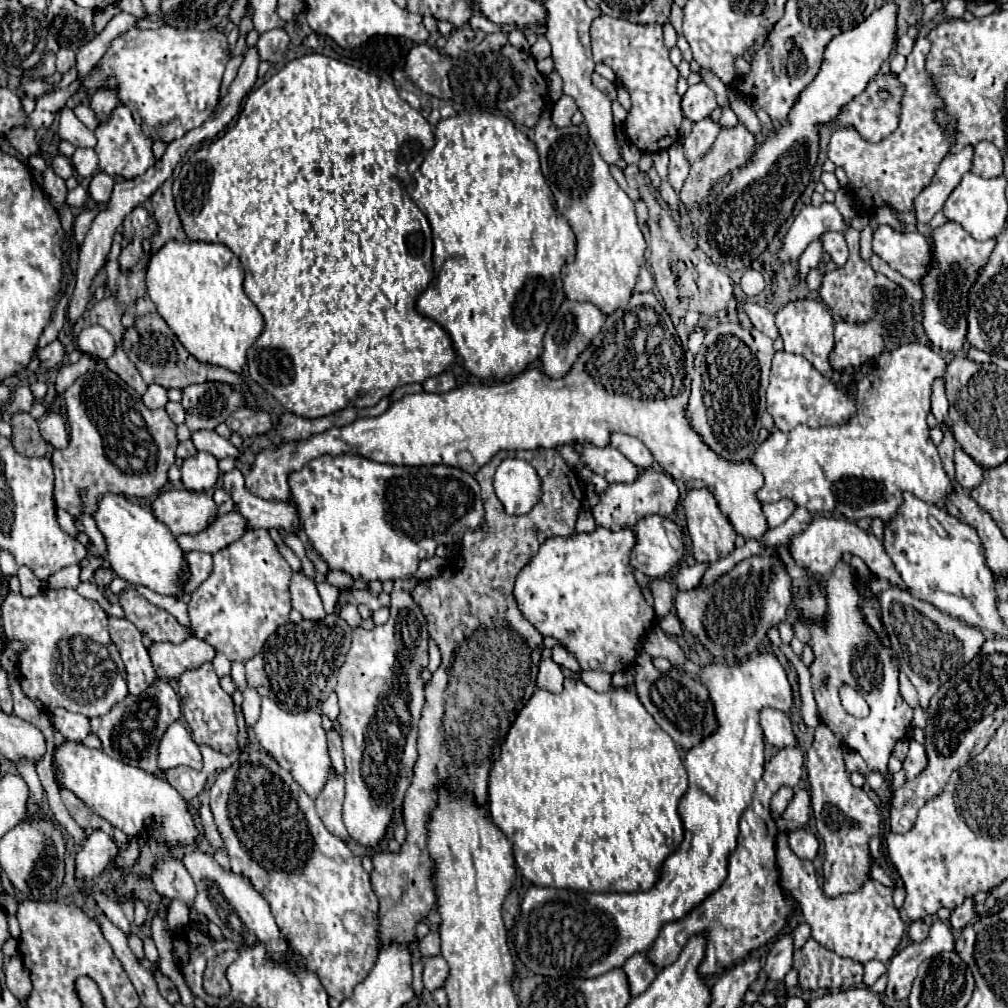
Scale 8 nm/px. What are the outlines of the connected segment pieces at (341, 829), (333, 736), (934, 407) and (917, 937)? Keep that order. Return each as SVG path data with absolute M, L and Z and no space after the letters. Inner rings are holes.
M335 775L329 779L329 783L325 785L325 789L317 795L315 805L317 805L317 813L323 819L325 827L339 839L347 841L347 829L343 825L343 817L341 817L341 807L343 807L343 795L345 795L345 781L341 775Z
M335 729L326 732L328 742L329 756L331 757L332 765L337 772L344 774L345 763L342 750L342 740Z
M937 377L937 381L933 383L933 395L931 395L931 413L935 415L935 419L939 423L945 421L947 415L947 397L945 397L945 381L941 377Z
M913 921L913 923L909 923L907 933L909 933L911 941L917 941L917 943L925 941L929 935L929 925L925 921Z

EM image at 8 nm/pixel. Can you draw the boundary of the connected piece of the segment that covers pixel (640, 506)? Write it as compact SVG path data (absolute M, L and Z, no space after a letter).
M645 469L639 473L637 481L633 481L633 483L611 483L605 489L605 493L599 495L599 503L591 509L591 515L597 525L617 531L621 527L635 525L641 517L647 517L653 513L667 517L675 509L677 501L679 501L679 489L677 489L673 477L665 475L663 471Z

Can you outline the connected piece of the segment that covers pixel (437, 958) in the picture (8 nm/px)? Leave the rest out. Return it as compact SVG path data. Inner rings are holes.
M423 955L423 983L425 989L433 991L437 987L443 987L445 979L449 975L449 967L447 961L441 955Z

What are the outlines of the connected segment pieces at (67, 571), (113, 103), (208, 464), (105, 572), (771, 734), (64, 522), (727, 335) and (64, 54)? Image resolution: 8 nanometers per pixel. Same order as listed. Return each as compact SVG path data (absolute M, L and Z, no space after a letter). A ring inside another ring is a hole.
M69 565L57 573L53 573L49 579L47 579L47 585L53 587L53 589L61 589L61 587L77 587L79 583L79 565Z
M101 87L93 99L91 99L91 107L95 109L95 115L97 115L97 121L105 121L111 111L117 107L119 103L119 97L117 97L117 89L109 89L109 87Z
M197 453L183 461L181 481L189 491L207 491L217 483L219 467L211 453Z
M103 565L103 567L99 567L99 569L95 571L95 583L99 585L99 589L107 587L111 581L113 581L113 571L111 571L107 565Z
M761 709L759 713L759 723L763 729L763 735L769 743L773 743L775 747L783 749L783 747L793 747L797 745L795 733L791 729L791 719L777 709Z
M57 509L57 517L59 517L59 525L61 525L61 529L69 535L69 537L77 537L77 527L75 527L75 523L73 523L73 517L69 515L69 513L65 513L65 509Z
M731 323L709 329L695 355L691 395L685 407L687 421L701 441L727 461L747 461L757 447L773 353L773 341L767 335Z
M59 49L57 53L57 73L65 75L75 65L75 51L73 49Z

